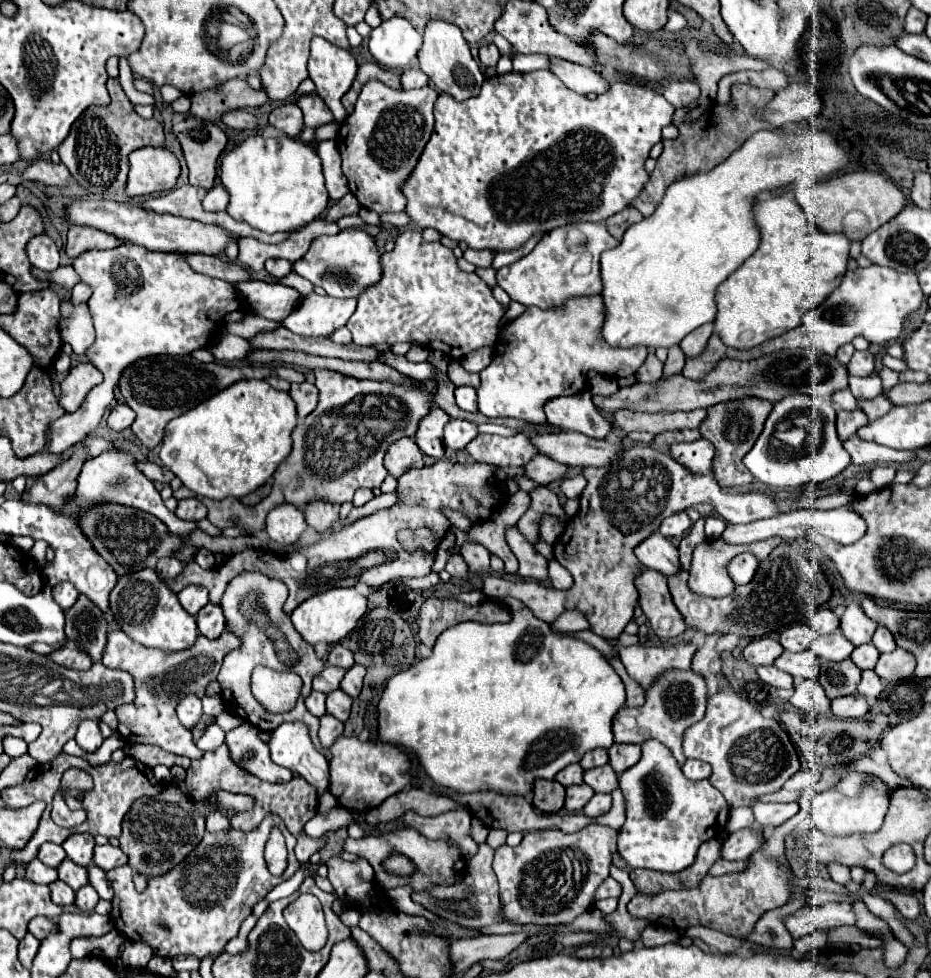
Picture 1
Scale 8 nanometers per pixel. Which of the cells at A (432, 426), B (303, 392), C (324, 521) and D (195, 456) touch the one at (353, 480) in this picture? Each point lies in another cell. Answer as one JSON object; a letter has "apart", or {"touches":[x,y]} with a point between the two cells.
{"A":{"touches":[420,419]},"B":{"touches":[315,406]},"C":{"touches":[323,501]},"D":{"touches":[290,451]}}

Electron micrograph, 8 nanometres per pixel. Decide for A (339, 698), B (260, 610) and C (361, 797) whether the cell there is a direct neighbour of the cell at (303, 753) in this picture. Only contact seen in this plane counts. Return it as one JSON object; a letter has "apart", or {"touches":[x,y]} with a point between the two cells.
{"A":"apart","B":{"touches":[307,729]},"C":{"touches":[329,776]}}

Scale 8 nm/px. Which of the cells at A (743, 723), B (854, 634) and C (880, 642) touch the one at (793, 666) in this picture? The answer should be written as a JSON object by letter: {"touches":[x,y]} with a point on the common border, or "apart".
{"A":"apart","B":"apart","C":"apart"}

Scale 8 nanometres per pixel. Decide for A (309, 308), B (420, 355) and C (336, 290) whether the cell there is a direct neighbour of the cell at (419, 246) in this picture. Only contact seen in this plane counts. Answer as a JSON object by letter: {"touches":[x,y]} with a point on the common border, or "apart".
{"A":{"touches":[353,312]},"B":{"touches":[422,344]},"C":{"touches":[379,276]}}

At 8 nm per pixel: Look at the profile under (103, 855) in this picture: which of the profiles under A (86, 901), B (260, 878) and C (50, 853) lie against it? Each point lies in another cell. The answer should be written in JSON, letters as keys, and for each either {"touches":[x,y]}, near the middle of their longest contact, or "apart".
{"A":"apart","B":{"touches":[116,866]},"C":"apart"}

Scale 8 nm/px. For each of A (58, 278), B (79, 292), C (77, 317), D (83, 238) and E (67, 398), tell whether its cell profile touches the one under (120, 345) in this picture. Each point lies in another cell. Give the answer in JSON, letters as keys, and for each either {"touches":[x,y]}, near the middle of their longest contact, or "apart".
{"A":{"touches":[76,272]},"B":{"touches":[90,288]},"C":{"touches":[93,328]},"D":{"touches":[97,249]},"E":{"touches":[92,389]}}

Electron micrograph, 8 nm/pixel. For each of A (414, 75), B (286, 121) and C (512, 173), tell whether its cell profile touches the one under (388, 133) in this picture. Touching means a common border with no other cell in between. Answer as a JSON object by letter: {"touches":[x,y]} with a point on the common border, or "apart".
{"A":{"touches":[413,88]},"B":"apart","C":{"touches":[419,156]}}

